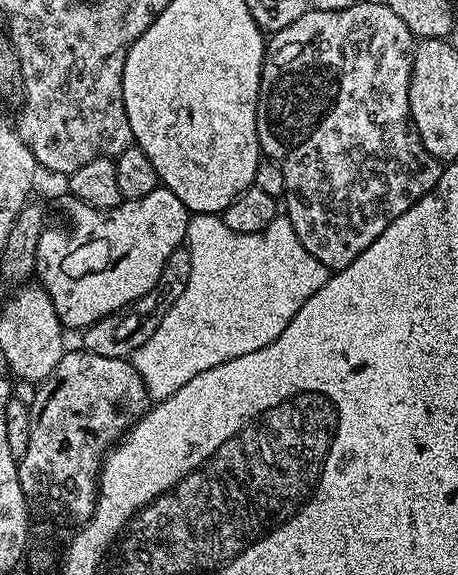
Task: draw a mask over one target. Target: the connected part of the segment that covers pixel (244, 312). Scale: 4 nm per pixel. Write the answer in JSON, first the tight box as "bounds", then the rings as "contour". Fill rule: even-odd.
{"bounds":[129,213,329,403],"contour":[[[196,213],[187,218],[185,247],[189,251],[191,266],[189,267],[189,279],[183,284],[181,295],[163,314],[157,331],[153,331],[153,335],[149,335],[147,342],[141,347],[137,347],[137,351],[129,358],[131,364],[141,375],[148,398],[155,403],[171,397],[181,387],[185,387],[185,383],[189,383],[189,379],[201,375],[201,371],[209,371],[209,367],[217,367],[221,363],[229,363],[229,359],[249,355],[249,351],[261,351],[261,347],[273,343],[273,339],[277,339],[281,335],[281,331],[285,331],[285,327],[289,327],[289,319],[293,319],[293,315],[297,315],[297,311],[301,311],[305,299],[309,299],[309,295],[321,291],[321,287],[327,282],[329,276],[329,270],[317,259],[313,259],[313,255],[309,255],[309,251],[305,251],[301,239],[297,239],[297,231],[293,231],[293,223],[285,215],[276,215],[273,223],[269,223],[269,227],[265,227],[265,231],[253,235],[241,235],[237,231],[229,231],[229,227],[225,227],[222,216],[213,213]]]}

